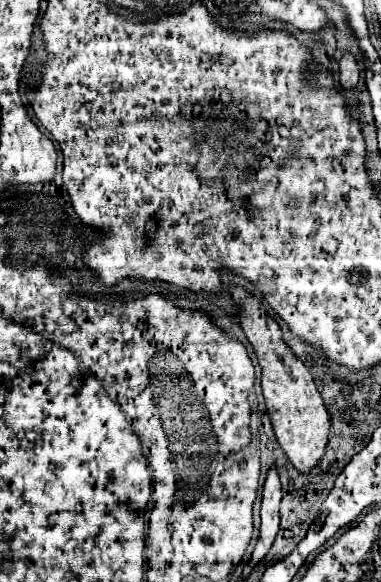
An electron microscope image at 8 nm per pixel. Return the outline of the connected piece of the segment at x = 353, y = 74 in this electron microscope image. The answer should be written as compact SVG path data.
M344 54L340 60L340 84L342 88L354 88L358 84L358 76L360 76L360 66L354 58L354 54Z

